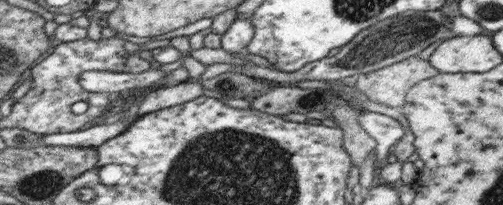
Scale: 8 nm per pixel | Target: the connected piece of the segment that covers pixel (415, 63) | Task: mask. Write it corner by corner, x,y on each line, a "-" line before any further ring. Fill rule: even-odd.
418,55
381,69
359,74
357,88
373,102
401,109
407,92
422,80
438,75
438,70

